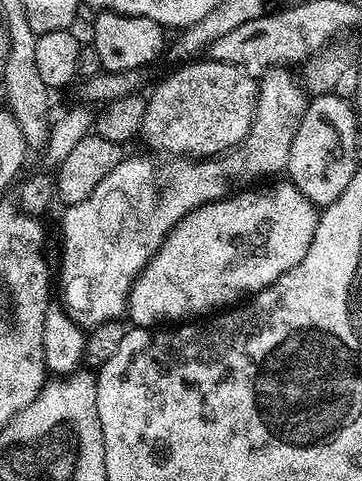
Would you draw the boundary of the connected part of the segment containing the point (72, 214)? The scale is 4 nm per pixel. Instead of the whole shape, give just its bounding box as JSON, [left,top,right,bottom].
[60,68,309,328]

